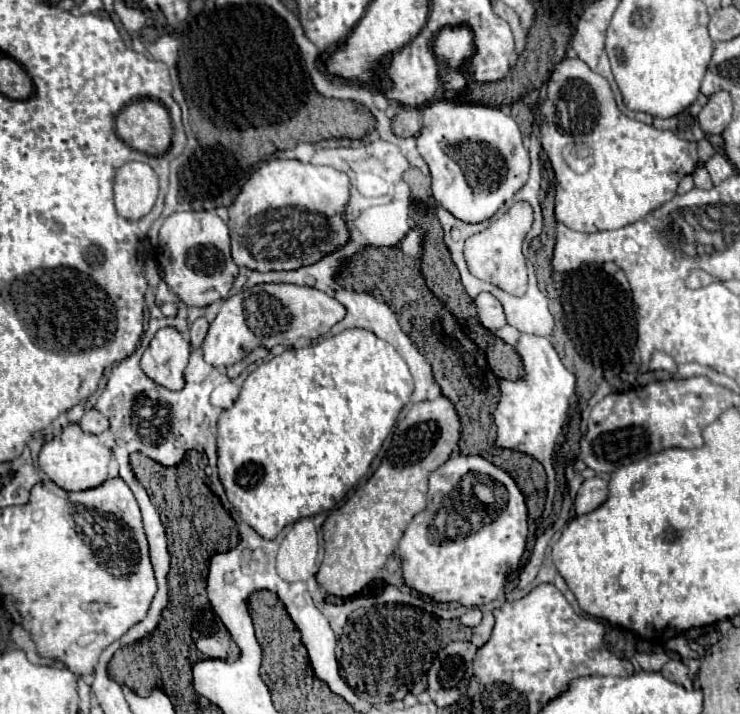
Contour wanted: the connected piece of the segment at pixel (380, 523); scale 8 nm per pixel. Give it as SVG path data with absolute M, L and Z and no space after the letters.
M447 396L415 404L397 424L391 446L377 472L357 488L357 492L323 524L325 558L317 572L317 582L333 596L353 596L361 592L399 544L415 514L425 510L427 480L441 468L461 438L461 420Z

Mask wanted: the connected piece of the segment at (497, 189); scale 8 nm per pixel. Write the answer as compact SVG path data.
M447 26L441 28L435 34L433 40L433 52L437 62L443 66L441 70L441 98L435 102L429 102L423 106L423 128L417 138L417 148L427 162L431 170L431 180L433 180L433 198L453 212L459 220L465 222L483 222L491 218L503 202L507 202L529 178L529 152L523 146L521 130L517 122L511 118L507 108L495 108L487 104L477 104L477 102L459 102L457 96L467 88L467 76L465 76L465 66L475 54L475 42L473 42L473 32L469 28L459 26Z

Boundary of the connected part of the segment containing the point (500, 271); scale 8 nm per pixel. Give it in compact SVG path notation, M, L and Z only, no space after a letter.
M515 202L499 220L479 234L473 234L465 242L465 260L469 272L485 282L499 286L501 290L521 296L527 288L527 264L525 264L525 236L533 224L533 208L529 202Z

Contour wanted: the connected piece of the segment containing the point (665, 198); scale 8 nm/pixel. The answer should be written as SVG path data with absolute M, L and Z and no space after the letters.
M565 58L563 62L557 64L555 72L551 74L551 80L549 80L549 92L547 92L547 100L543 102L541 106L541 112L539 112L543 118L541 118L541 146L543 150L547 152L549 160L551 160L551 166L555 170L555 216L561 224L565 224L567 228L573 228L577 232L601 232L601 230L617 230L617 228L623 228L623 226L629 226L641 218L645 218L651 210L659 208L661 204L669 202L673 196L675 196L675 190L677 190L677 184L679 180L685 176L685 174L691 174L695 172L697 168L697 144L695 142L687 142L687 140L681 140L677 138L675 134L667 132L667 130L657 130L655 126L647 126L639 120L633 120L633 118L627 118L615 104L615 98L613 98L613 92L609 88L609 82L593 72L585 62L581 62L579 58Z

